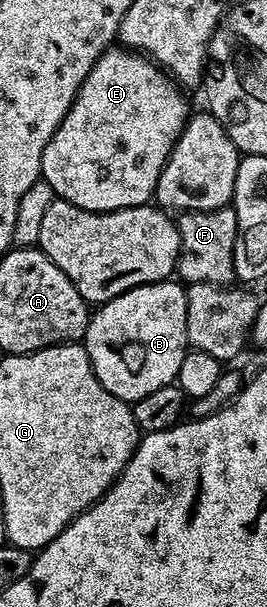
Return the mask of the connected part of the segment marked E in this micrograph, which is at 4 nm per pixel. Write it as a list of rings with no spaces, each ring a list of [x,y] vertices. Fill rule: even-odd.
[[[108,48],[96,60],[84,84],[80,84],[72,108],[68,108],[60,128],[56,128],[42,153],[42,178],[51,191],[81,210],[91,212],[147,205],[154,198],[156,180],[160,180],[160,172],[192,113],[192,107],[182,95],[183,87],[157,62],[132,50],[114,49]]]

